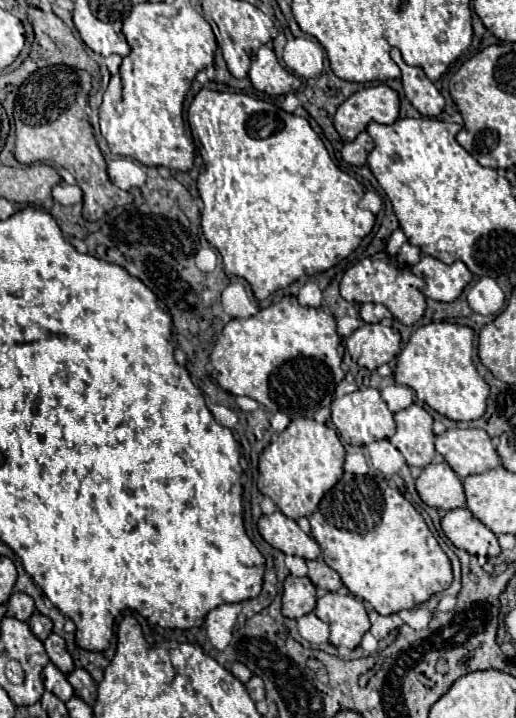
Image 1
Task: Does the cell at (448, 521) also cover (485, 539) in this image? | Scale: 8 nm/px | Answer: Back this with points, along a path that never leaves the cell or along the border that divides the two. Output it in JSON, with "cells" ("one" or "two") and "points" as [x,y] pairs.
{"cells":"one","points":[[481,529]]}

